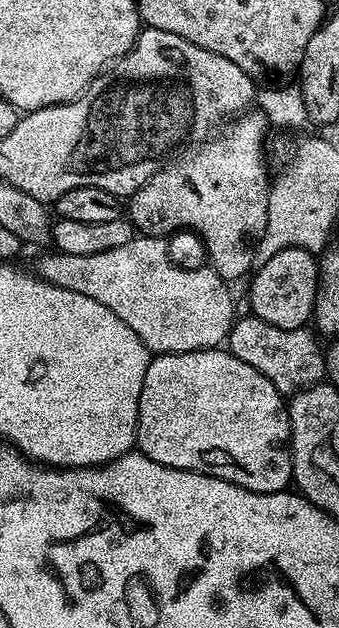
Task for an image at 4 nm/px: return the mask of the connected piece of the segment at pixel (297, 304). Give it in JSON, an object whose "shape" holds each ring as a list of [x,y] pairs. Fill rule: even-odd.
{"shape":[[[289,247],[277,252],[263,267],[256,269],[253,275],[255,275],[255,279],[251,282],[250,313],[254,317],[265,320],[277,328],[297,328],[308,325],[315,299],[315,290],[319,286],[319,267],[314,253],[297,247]]]}

